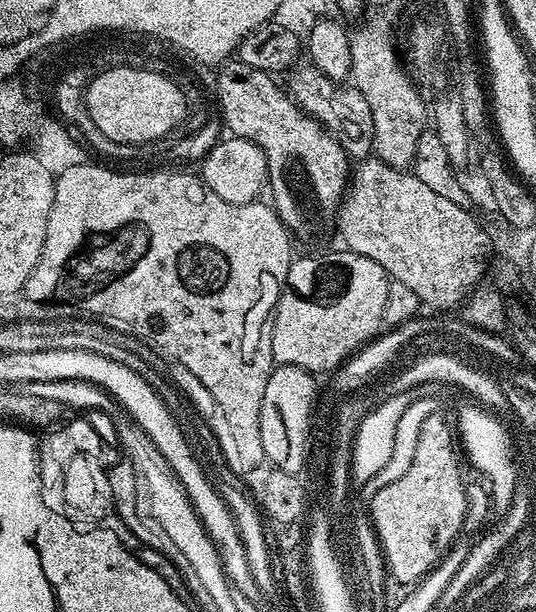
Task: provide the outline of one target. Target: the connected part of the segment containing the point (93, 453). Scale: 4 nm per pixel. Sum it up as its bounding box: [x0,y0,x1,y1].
[31,419,116,535]

